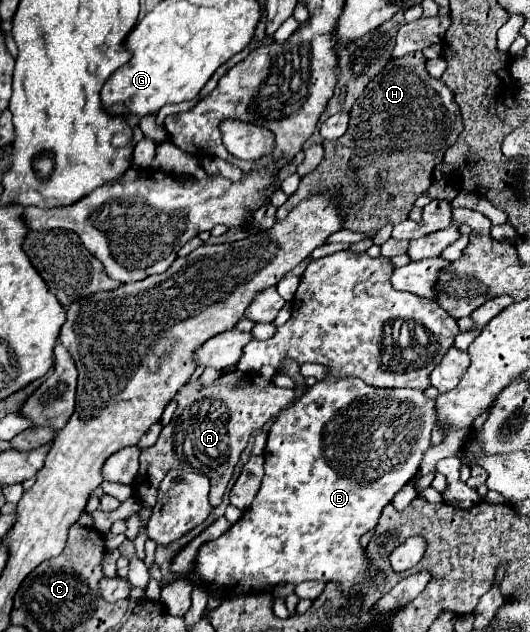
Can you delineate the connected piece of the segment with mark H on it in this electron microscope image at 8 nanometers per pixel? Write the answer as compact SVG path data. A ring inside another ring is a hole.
M422 52L396 58L388 62L380 78L374 78L360 98L354 102L350 110L350 126L346 134L332 142L322 142L324 158L322 162L300 180L298 190L278 208L276 222L284 220L290 210L302 200L316 194L330 194L340 210L342 226L352 232L362 232L366 236L374 236L384 224L398 224L408 218L408 212L414 206L414 200L428 190L432 182L434 168L442 162L444 152L456 142L460 132L464 130L460 108L454 100L454 94L436 78L430 78L426 72L426 58Z

